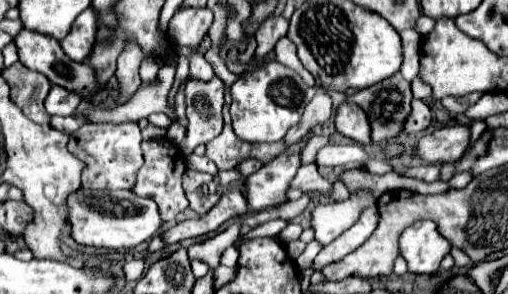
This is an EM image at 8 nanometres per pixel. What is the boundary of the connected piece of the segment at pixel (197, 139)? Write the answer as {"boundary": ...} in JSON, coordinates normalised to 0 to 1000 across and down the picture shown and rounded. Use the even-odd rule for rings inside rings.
{"boundary":[[[370,262],[362,323],[366,323],[370,446],[366,473],[354,486],[354,507],[362,514],[362,527],[374,527],[386,493],[409,486],[437,446],[441,289],[429,262],[406,282]]]}

